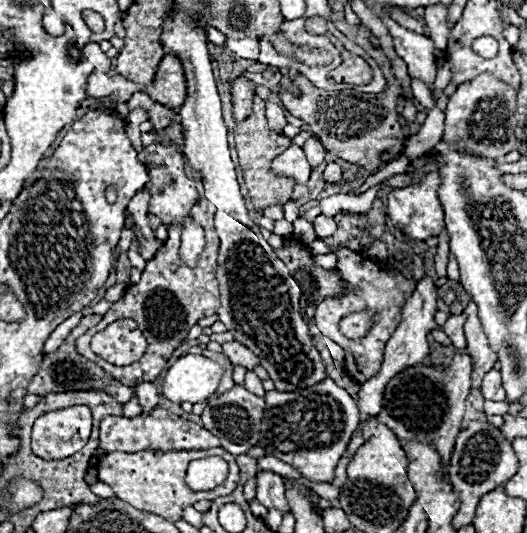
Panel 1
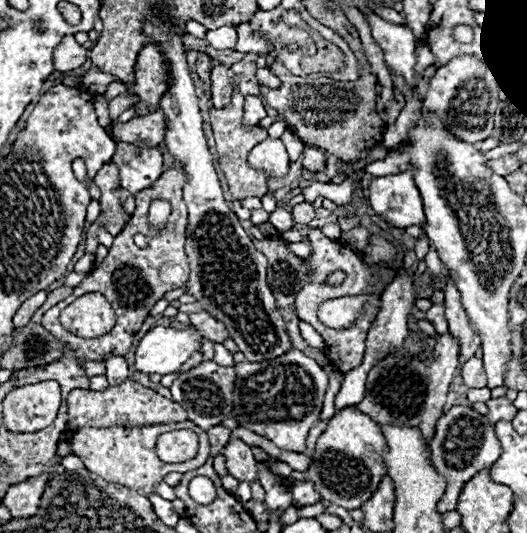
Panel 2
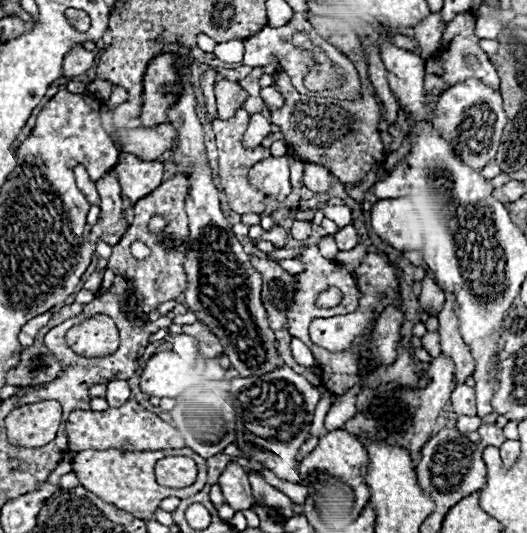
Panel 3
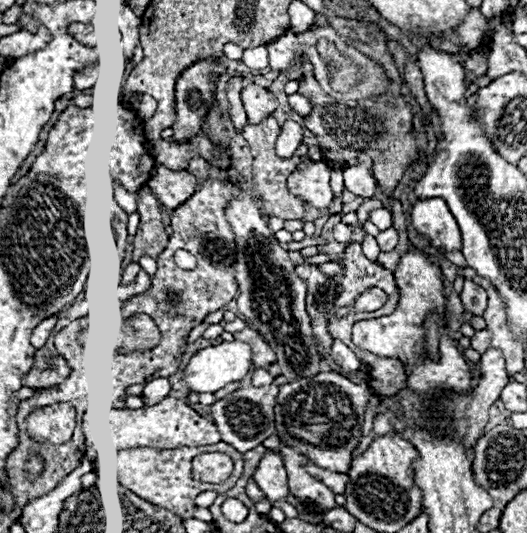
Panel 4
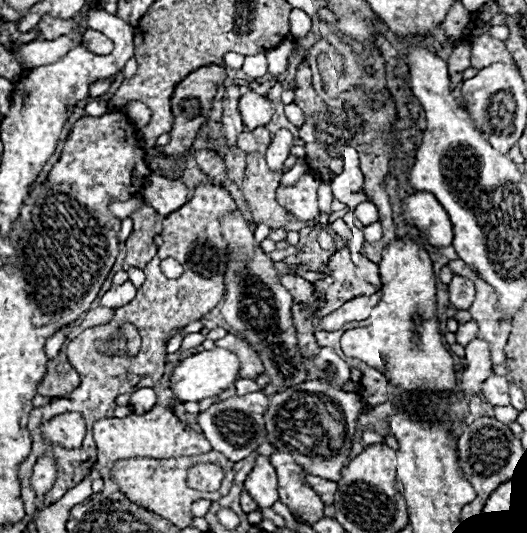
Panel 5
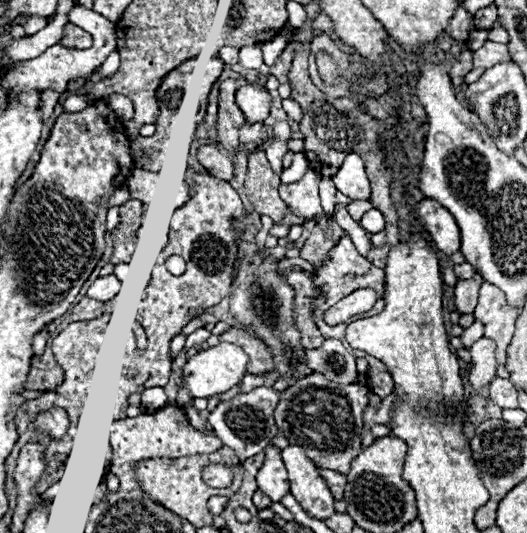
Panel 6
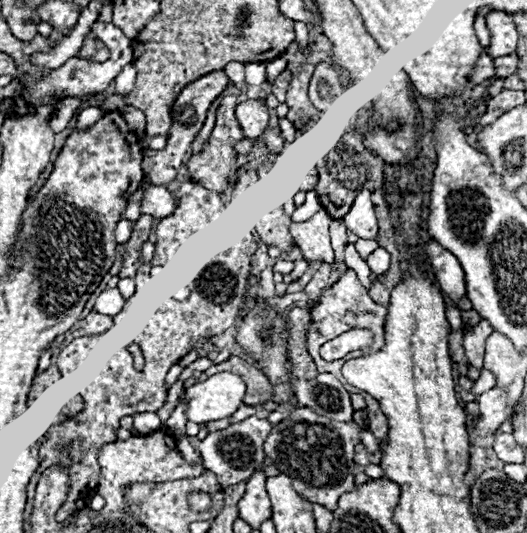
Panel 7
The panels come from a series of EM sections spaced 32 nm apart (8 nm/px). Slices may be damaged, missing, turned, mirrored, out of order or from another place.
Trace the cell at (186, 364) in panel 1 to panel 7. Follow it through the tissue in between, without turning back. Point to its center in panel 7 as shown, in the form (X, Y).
(221, 396)

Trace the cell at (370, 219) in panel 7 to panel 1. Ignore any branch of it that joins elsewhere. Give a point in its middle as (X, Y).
(334, 174)

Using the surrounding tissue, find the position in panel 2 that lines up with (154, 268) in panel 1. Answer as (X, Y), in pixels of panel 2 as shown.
(121, 241)

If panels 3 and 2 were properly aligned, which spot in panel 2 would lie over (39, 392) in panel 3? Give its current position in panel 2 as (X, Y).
(37, 375)

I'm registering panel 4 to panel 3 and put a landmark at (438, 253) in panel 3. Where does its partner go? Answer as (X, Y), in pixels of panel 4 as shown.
(475, 251)

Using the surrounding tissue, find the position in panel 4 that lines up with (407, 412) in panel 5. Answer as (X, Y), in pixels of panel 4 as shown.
(424, 420)

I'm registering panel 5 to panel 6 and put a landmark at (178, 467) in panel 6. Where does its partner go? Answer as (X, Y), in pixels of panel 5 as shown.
(164, 469)

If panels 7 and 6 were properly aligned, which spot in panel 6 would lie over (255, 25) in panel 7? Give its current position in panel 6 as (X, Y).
(247, 7)

